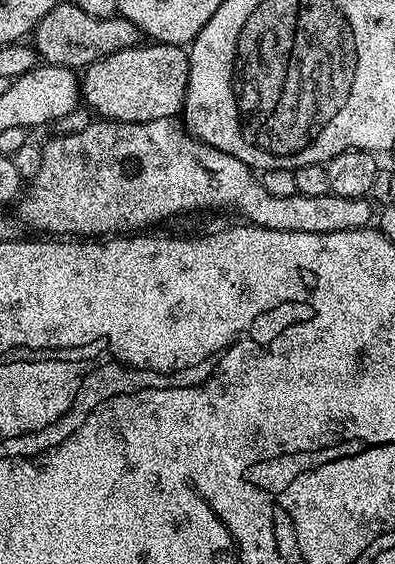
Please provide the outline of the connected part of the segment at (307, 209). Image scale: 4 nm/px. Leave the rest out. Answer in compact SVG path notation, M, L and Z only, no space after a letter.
M176 118L146 123L91 121L83 133L53 137L45 147L45 156L37 167L33 184L30 187L28 184L27 190L16 200L16 207L16 218L26 228L46 231L49 237L109 237L114 233L133 233L188 211L225 211L228 207L242 211L254 227L291 233L339 233L370 226L375 219L374 204L365 197L348 199L332 193L323 197L298 194L271 197L252 167L193 138Z

